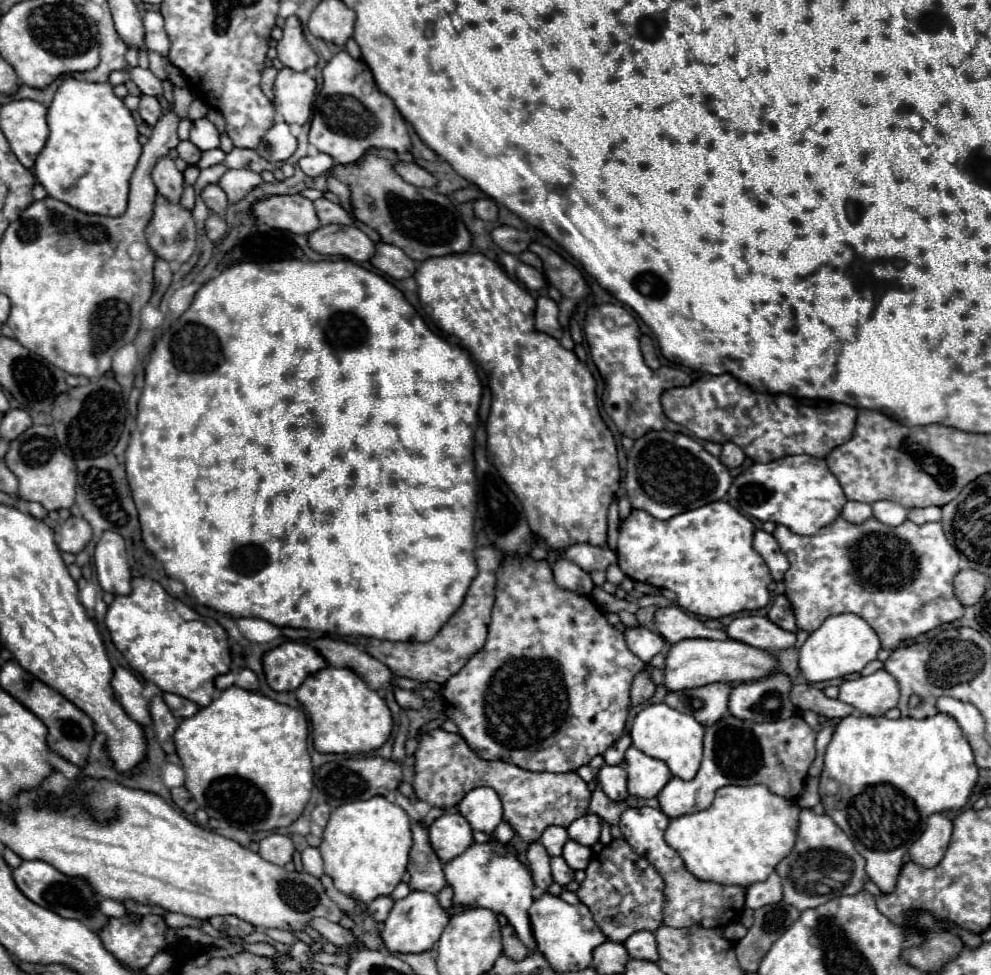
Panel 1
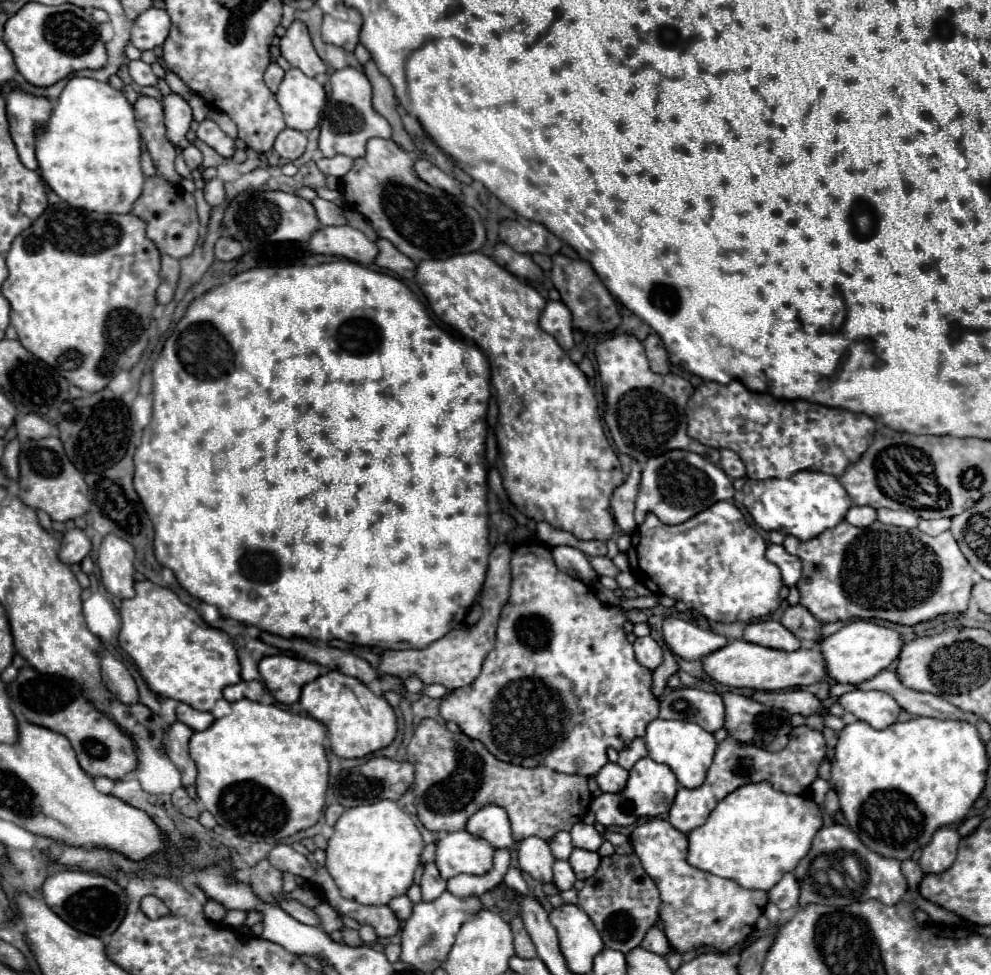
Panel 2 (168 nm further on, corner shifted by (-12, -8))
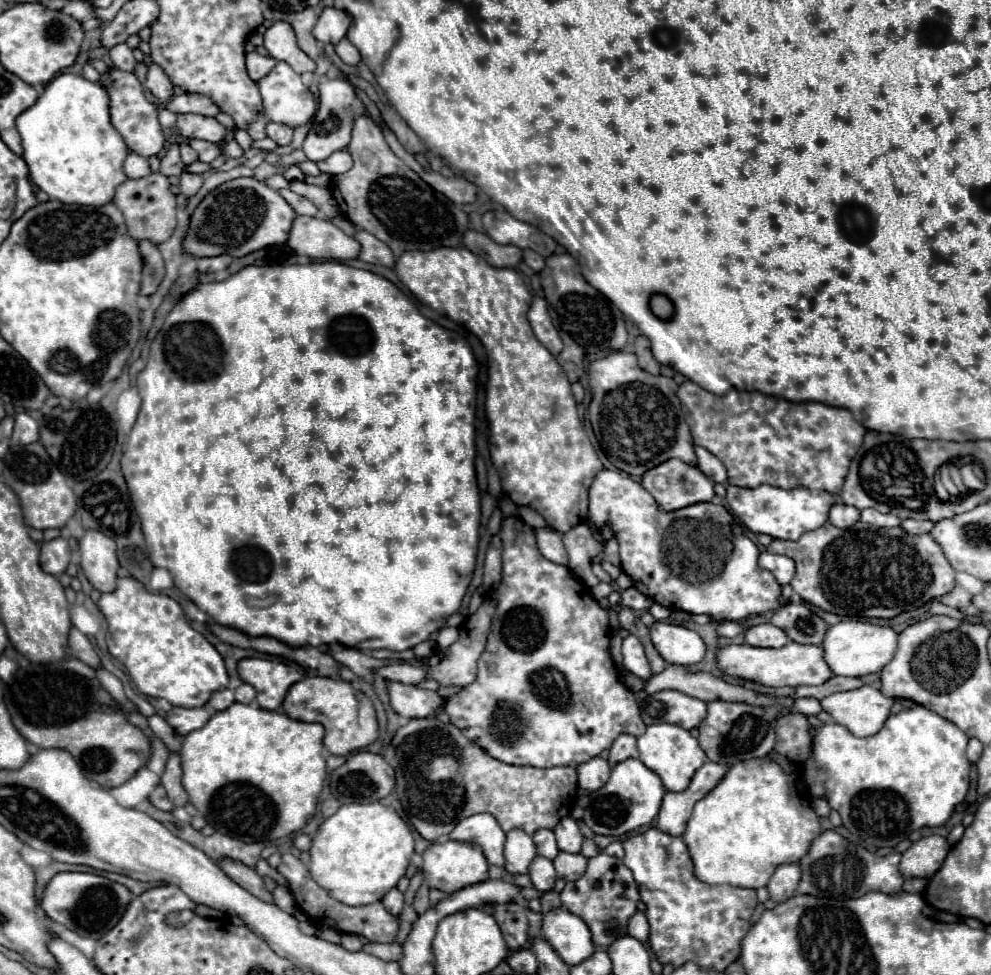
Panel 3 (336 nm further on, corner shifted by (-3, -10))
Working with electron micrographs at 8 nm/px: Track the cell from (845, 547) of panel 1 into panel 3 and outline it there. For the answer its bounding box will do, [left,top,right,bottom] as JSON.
[767,521,955,619]

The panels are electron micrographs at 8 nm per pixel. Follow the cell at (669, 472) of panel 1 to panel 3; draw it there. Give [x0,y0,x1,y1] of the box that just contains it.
[641,459,715,511]

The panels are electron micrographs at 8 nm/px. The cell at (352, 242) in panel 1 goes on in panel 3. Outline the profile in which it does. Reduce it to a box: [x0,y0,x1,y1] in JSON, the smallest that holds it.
[287,217,361,259]

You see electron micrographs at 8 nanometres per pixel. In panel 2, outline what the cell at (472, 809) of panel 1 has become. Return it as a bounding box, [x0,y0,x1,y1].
[466,805,516,849]

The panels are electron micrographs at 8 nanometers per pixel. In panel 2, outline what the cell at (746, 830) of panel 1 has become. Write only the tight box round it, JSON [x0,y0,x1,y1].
[688,783,822,891]

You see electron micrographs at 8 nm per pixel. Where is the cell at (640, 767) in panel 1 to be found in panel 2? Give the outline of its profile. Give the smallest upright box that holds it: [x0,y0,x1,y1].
[592,757,678,827]

